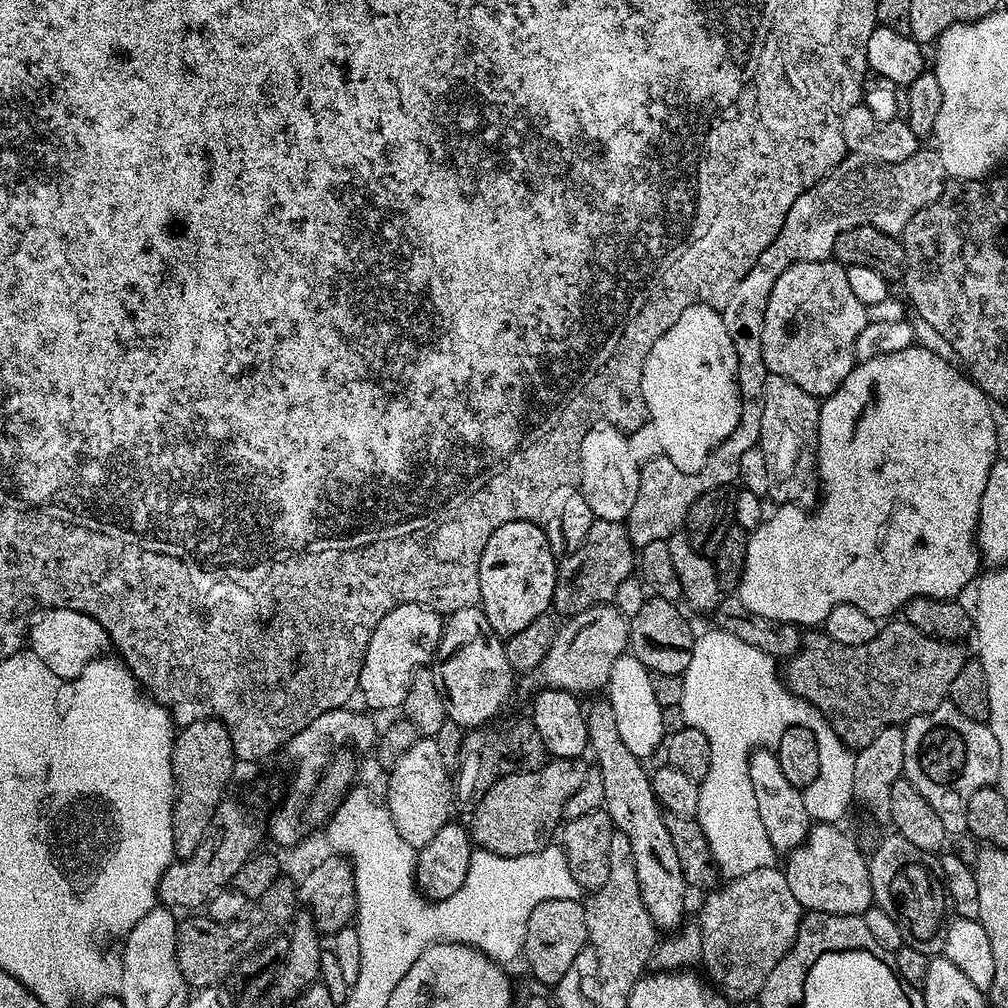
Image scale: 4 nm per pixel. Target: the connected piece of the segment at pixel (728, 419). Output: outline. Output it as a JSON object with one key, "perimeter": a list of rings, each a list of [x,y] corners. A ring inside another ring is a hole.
{"perimeter":[[[695,304],[686,310],[682,310],[682,314],[678,314],[678,322],[674,322],[674,326],[670,326],[670,330],[666,330],[666,334],[662,334],[662,338],[658,338],[658,342],[654,342],[654,346],[650,350],[650,354],[646,358],[644,369],[642,370],[640,395],[643,396],[648,407],[648,420],[658,434],[658,442],[660,443],[662,455],[670,458],[670,462],[674,462],[674,466],[678,466],[678,470],[682,470],[683,472],[700,472],[702,466],[708,460],[708,455],[723,440],[730,438],[730,434],[738,426],[738,422],[740,421],[740,387],[736,381],[737,378],[738,354],[734,350],[734,342],[730,342],[730,334],[726,330],[724,317],[717,309],[706,306],[705,304]]]}

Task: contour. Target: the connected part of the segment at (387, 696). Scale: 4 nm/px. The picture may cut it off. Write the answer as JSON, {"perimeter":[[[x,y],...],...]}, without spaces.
{"perimeter":[[[403,604],[387,612],[372,631],[360,671],[358,692],[361,697],[364,695],[367,707],[399,709],[412,675],[433,663],[443,633],[444,620],[437,609],[425,608],[422,604]]]}

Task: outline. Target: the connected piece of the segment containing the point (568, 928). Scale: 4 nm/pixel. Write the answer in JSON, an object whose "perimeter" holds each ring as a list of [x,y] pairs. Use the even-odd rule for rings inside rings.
{"perimeter":[[[547,900],[534,906],[534,914],[530,914],[530,922],[526,926],[526,942],[523,959],[528,959],[528,968],[548,986],[554,986],[570,970],[574,958],[578,958],[578,950],[588,944],[586,930],[586,914],[580,900]]]}

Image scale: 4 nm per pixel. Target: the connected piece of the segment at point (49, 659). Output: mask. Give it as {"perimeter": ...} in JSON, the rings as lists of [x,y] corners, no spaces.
{"perimeter":[[[49,608],[41,611],[39,615],[35,617],[35,620],[36,625],[34,625],[33,628],[31,625],[30,631],[27,633],[27,643],[30,645],[32,653],[46,661],[46,663],[48,663],[48,669],[58,678],[73,680],[75,676],[82,674],[82,670],[87,664],[92,660],[101,659],[101,657],[107,653],[104,651],[109,651],[110,641],[104,627],[94,618],[90,618],[78,610],[70,610],[69,608]]]}

